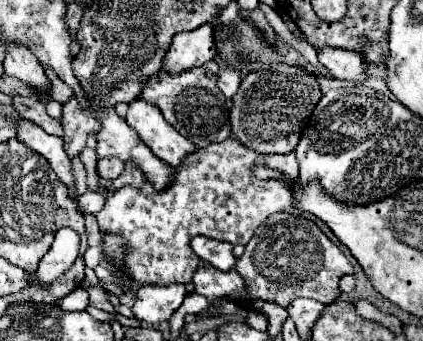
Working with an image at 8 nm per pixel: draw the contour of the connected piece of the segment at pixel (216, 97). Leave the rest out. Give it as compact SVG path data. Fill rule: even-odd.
M207 62L199 68L191 68L191 70L183 70L179 74L169 74L165 70L159 70L157 74L153 74L139 98L157 106L165 120L185 138L189 138L197 148L207 148L211 142L221 142L227 140L231 134L231 126L229 126L229 104L227 98L221 94L221 90L217 88L215 76L217 76L217 62Z

